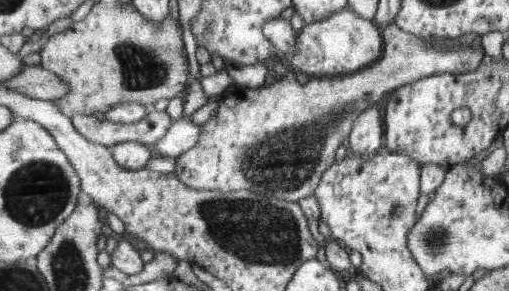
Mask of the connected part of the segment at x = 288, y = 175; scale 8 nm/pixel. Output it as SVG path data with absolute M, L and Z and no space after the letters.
M393 22L389 28L385 28L385 30L382 30L381 32L385 43L384 55L374 65L371 65L358 73L331 78L310 77L307 83L299 84L299 80L295 79L293 71L291 71L287 76L285 76L285 78L273 81L271 84L266 82L263 86L256 89L243 87L237 84L226 89L223 93L223 97L217 111L214 112L211 118L207 120L204 125L201 125L201 137L199 137L197 147L191 149L191 151L187 151L185 154L176 159L175 175L182 179L183 182L186 182L190 187L194 187L200 191L212 191L217 190L218 188L221 191L229 192L250 190L251 192L256 192L260 195L265 195L266 197L280 198L289 202L298 202L302 198L313 195L315 188L317 188L317 184L322 181L322 175L330 168L330 166L333 166L335 156L337 156L337 148L342 146L341 142L343 142L345 138L350 138L358 116L370 108L371 105L374 105L377 101L381 101L382 98L385 100L389 94L398 88L407 86L423 78L428 78L442 73L467 73L469 71L475 71L479 66L482 66L483 61L486 58L486 53L481 48L481 44L478 43L478 39L475 44L470 45L470 48L451 49L451 47L448 47L446 50L439 50L436 46L432 46L429 42L427 42L426 38L421 38L403 31L399 28L399 26L397 26L396 22Z

